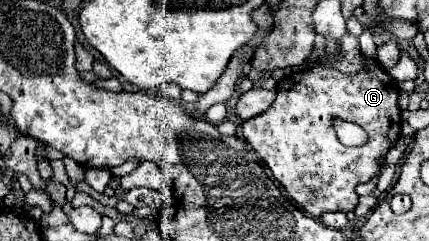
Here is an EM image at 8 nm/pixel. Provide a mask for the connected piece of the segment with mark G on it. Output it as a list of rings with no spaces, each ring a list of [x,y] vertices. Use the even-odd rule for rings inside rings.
[[[326,38],[326,54],[308,70],[296,72],[282,78],[278,82],[278,96],[274,104],[260,116],[250,118],[242,124],[242,136],[252,146],[252,150],[264,160],[264,164],[270,168],[274,174],[276,182],[288,192],[288,196],[300,206],[302,212],[306,212],[312,218],[318,218],[324,212],[354,212],[358,204],[358,194],[356,186],[362,182],[370,182],[372,178],[378,176],[378,170],[382,168],[380,158],[398,142],[400,138],[400,106],[398,106],[398,96],[400,96],[400,86],[396,80],[390,78],[390,74],[380,66],[380,62],[362,56],[362,68],[356,74],[344,74],[332,66],[326,66],[324,62],[330,60],[334,54],[340,52],[340,42],[338,40],[328,40]],[[332,118],[342,118],[346,122],[360,124],[368,140],[358,146],[358,148],[348,148],[344,146],[334,128],[332,128]],[[310,190],[320,190],[318,196],[314,196]]]

